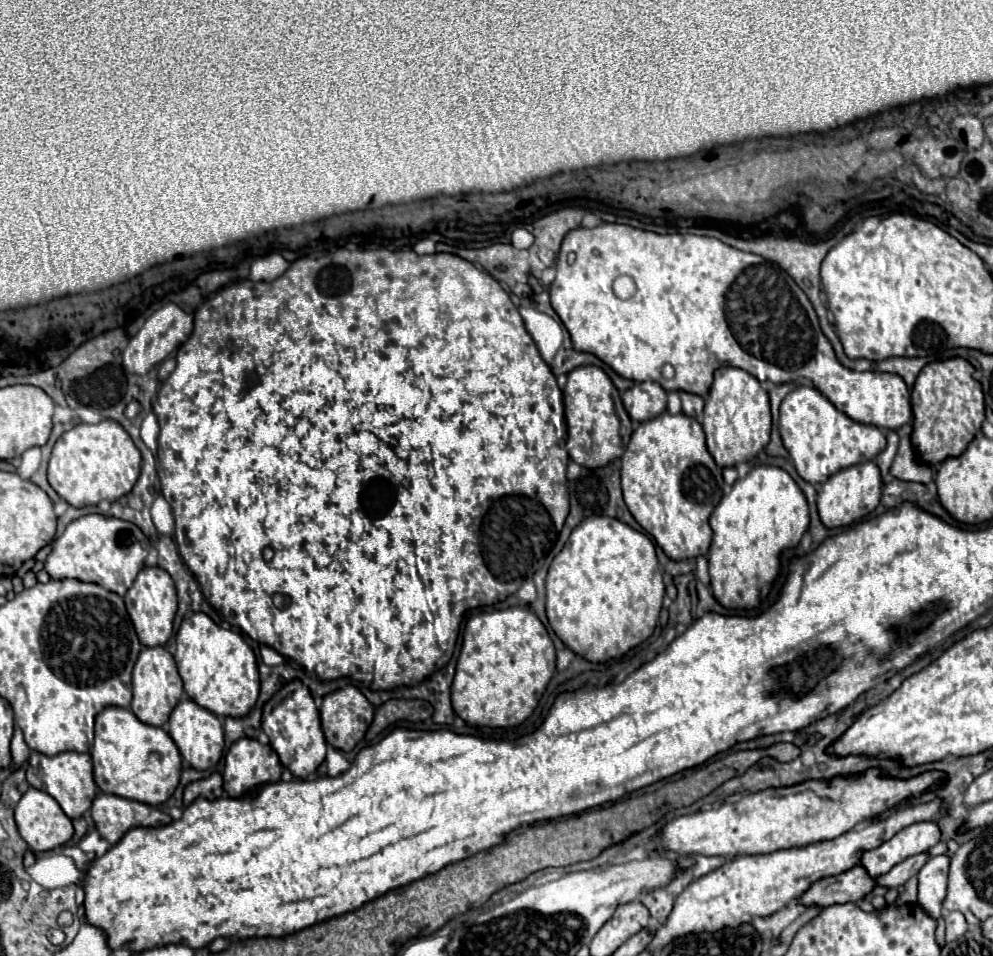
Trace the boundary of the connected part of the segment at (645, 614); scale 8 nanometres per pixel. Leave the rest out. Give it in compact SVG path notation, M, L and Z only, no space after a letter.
M606 515L582 519L546 575L546 615L554 633L588 661L606 661L648 639L662 609L664 583L654 543Z

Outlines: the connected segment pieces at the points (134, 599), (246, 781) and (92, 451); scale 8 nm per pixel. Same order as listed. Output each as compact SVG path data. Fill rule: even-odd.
M144 567L134 579L134 585L126 591L124 603L142 645L164 645L168 641L172 635L172 621L178 603L174 581L162 567Z
M242 737L234 741L224 761L224 791L230 797L240 797L256 785L278 781L282 763L278 753L270 745L262 745L256 739Z
M104 419L94 425L78 423L54 443L48 461L48 483L74 507L98 505L104 499L116 501L130 493L140 475L140 463L140 451L118 421Z

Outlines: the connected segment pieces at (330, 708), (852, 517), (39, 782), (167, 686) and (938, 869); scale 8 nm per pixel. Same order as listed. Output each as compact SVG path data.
M346 685L322 697L320 719L326 741L342 751L352 751L372 723L374 707L358 687Z
M874 461L846 467L834 475L830 475L828 481L822 485L822 491L818 493L820 519L830 529L848 527L854 521L872 513L876 509L876 505L880 503L880 495L882 495L882 479L880 479L880 469L876 467Z
M32 751L30 753L30 759L28 759L28 767L26 767L26 777L28 777L28 783L40 791L46 791L48 795L52 795L58 805L62 807L62 811L70 817L70 819L76 819L76 817L82 817L94 797L98 795L98 787L94 783L94 775L92 775L92 759L90 759L90 753L76 753L76 751L64 751L64 753L58 753L58 755L44 755L44 753L38 753L38 751Z
M146 647L140 651L132 671L132 691L134 691L134 697L132 697L130 709L132 713L136 713L140 721L156 727L162 727L168 723L168 717L176 707L176 703L180 701L184 689L182 689L182 679L178 675L174 657L164 647Z
M946 855L932 857L918 873L918 905L934 919L942 915L942 901L946 897L946 879L948 879Z

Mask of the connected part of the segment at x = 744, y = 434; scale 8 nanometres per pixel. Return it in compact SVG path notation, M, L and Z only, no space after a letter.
M720 367L720 369L716 369L714 371L712 387L710 387L708 397L704 401L704 419L702 419L702 425L704 425L704 433L706 433L708 451L712 453L714 461L720 467L734 467L740 461L750 461L770 441L772 417L770 417L768 391L764 391L762 385L760 385L760 381L756 377L752 377L750 373L746 373L744 369L738 369L738 367Z

